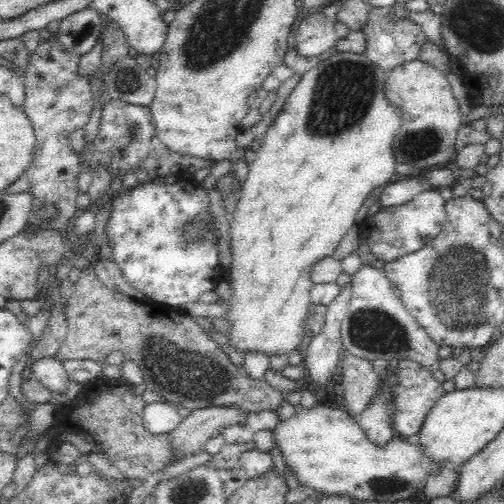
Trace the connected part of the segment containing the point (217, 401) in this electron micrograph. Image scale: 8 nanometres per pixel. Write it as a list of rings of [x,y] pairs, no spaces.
[[[96,259],[89,260],[87,267],[80,269],[80,276],[74,284],[74,292],[66,302],[65,318],[68,331],[66,339],[56,358],[60,362],[85,360],[101,362],[111,353],[124,353],[126,361],[137,363],[142,372],[146,391],[163,396],[169,403],[180,404],[187,409],[208,408],[210,406],[238,406],[245,412],[276,411],[286,400],[282,392],[275,390],[264,379],[252,380],[245,368],[238,368],[223,352],[221,346],[212,340],[207,332],[196,323],[192,316],[179,307],[168,307],[159,302],[146,302],[129,297],[104,286],[98,278]]]

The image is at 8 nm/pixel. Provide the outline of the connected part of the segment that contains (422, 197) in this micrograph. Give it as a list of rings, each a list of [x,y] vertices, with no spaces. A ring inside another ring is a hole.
[[[426,186],[424,192],[398,206],[385,207],[374,215],[367,215],[358,225],[361,238],[377,260],[392,262],[400,256],[416,252],[427,245],[442,230],[446,222],[445,200],[439,190]]]

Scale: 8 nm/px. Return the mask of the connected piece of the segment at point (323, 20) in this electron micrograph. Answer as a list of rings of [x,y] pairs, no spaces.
[[[317,11],[306,15],[300,22],[295,32],[295,49],[302,56],[322,56],[328,55],[333,51],[336,41],[339,39],[335,33],[335,21],[329,20],[324,13]]]

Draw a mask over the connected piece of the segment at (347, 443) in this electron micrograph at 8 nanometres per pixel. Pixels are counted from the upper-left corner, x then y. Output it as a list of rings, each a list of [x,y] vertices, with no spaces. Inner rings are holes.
[[[322,402],[308,410],[297,408],[294,415],[279,421],[271,431],[286,467],[298,478],[299,484],[324,494],[347,494],[363,501],[398,502],[422,491],[431,473],[445,468],[424,453],[418,440],[396,435],[383,447],[370,442],[354,417],[342,408]]]

